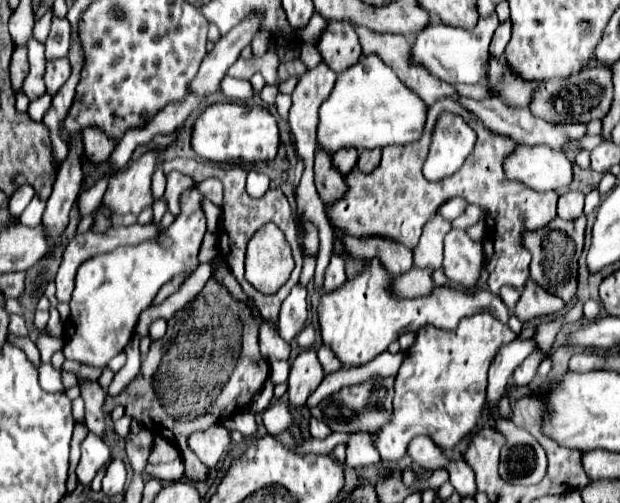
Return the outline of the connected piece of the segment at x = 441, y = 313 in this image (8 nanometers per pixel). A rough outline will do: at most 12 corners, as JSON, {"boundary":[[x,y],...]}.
{"boundary":[[379,258],[321,296],[321,340],[341,366],[363,366],[407,330],[455,328],[493,312],[489,290],[435,288],[413,300],[387,292]]}

